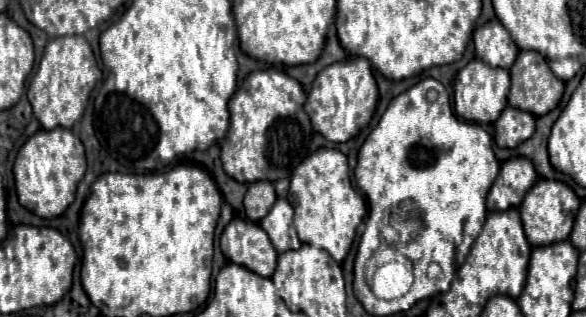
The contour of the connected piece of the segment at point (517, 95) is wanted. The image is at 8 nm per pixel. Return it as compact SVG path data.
M521 50L519 58L515 60L509 72L511 106L527 110L535 116L543 116L559 104L565 90L565 82L551 72L551 68L539 52Z

